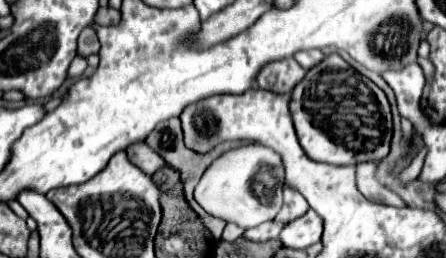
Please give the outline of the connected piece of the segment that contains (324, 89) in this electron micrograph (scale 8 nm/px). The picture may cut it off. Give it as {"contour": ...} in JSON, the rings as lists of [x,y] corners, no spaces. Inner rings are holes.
{"contour":[[[338,54],[326,56],[306,72],[304,80],[292,90],[290,114],[300,146],[316,162],[356,166],[360,162],[380,162],[390,152],[392,112],[386,94]]]}

